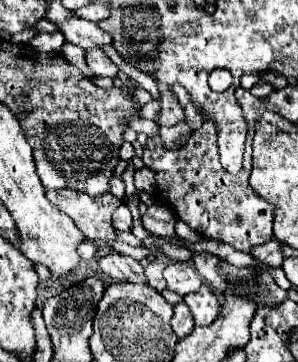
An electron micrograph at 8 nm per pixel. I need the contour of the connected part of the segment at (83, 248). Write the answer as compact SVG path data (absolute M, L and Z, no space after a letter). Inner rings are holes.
M84 241L84 243L78 247L80 257L82 257L86 263L90 263L90 265L94 265L94 261L96 261L96 251L98 251L98 247L96 247L94 243L90 243L90 241Z

